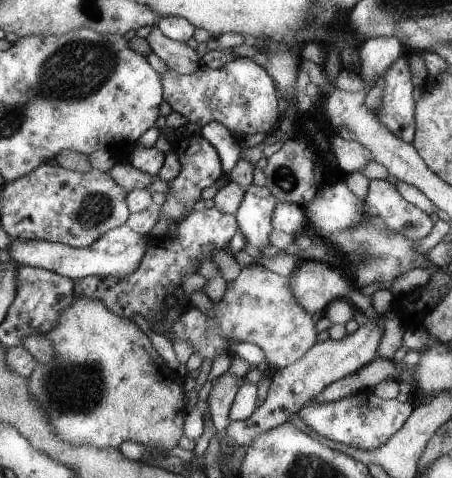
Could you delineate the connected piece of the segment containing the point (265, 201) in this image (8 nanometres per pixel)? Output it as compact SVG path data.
M250 184L242 199L241 206L233 214L238 219L240 234L246 238L246 249L260 252L270 245L270 233L273 231L273 212L277 198L269 188Z

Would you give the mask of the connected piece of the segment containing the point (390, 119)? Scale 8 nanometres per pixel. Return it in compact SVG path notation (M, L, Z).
M403 54L383 74L385 90L383 106L376 116L402 140L411 143L414 136L414 87L412 74Z

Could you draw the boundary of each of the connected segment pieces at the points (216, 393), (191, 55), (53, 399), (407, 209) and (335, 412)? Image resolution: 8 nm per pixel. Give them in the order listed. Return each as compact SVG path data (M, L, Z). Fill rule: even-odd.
M226 371L211 382L207 398L209 416L216 427L216 432L222 436L226 435L226 427L231 423L229 412L243 381L244 378Z
M156 26L145 39L148 41L151 51L164 60L168 69L182 75L189 75L202 66L201 58L198 57L195 50L186 43L168 38Z
M76 297L73 303L60 315L59 327L49 333L48 336L55 350L54 356L46 363L38 363L27 379L29 380L30 392L43 406L55 431L62 437L62 440L75 445L92 444L92 446L97 449L108 447L118 449L123 441L132 440L132 442L138 442L138 444L142 444L142 446L146 448L147 453L141 458L143 462L154 460L154 458L158 458L163 453L167 453L171 448L178 445L180 438L185 435L183 431L186 416L184 390L182 390L180 384L178 384L176 370L172 372L172 370L166 366L167 362L156 352L155 348L152 348L152 341L148 338L145 328L142 325L118 316L102 301L90 300L88 297Z
M373 179L363 198L370 214L379 216L388 228L402 233L416 242L430 234L435 222L422 209L405 199L386 179Z
M368 389L334 402L307 402L297 414L310 430L320 434L322 438L328 438L332 442L346 444L352 448L360 448L363 451L371 451L382 446L402 428L414 407L412 402L403 403L398 399L382 400L374 394L373 389Z

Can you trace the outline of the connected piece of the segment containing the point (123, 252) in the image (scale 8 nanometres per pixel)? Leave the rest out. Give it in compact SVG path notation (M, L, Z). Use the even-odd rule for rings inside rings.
M124 224L105 232L96 243L92 243L86 248L71 247L50 241L14 239L8 251L12 260L17 261L20 265L45 268L72 280L88 275L112 275L125 280L125 276L137 269L145 255L149 240L150 238L134 232Z

